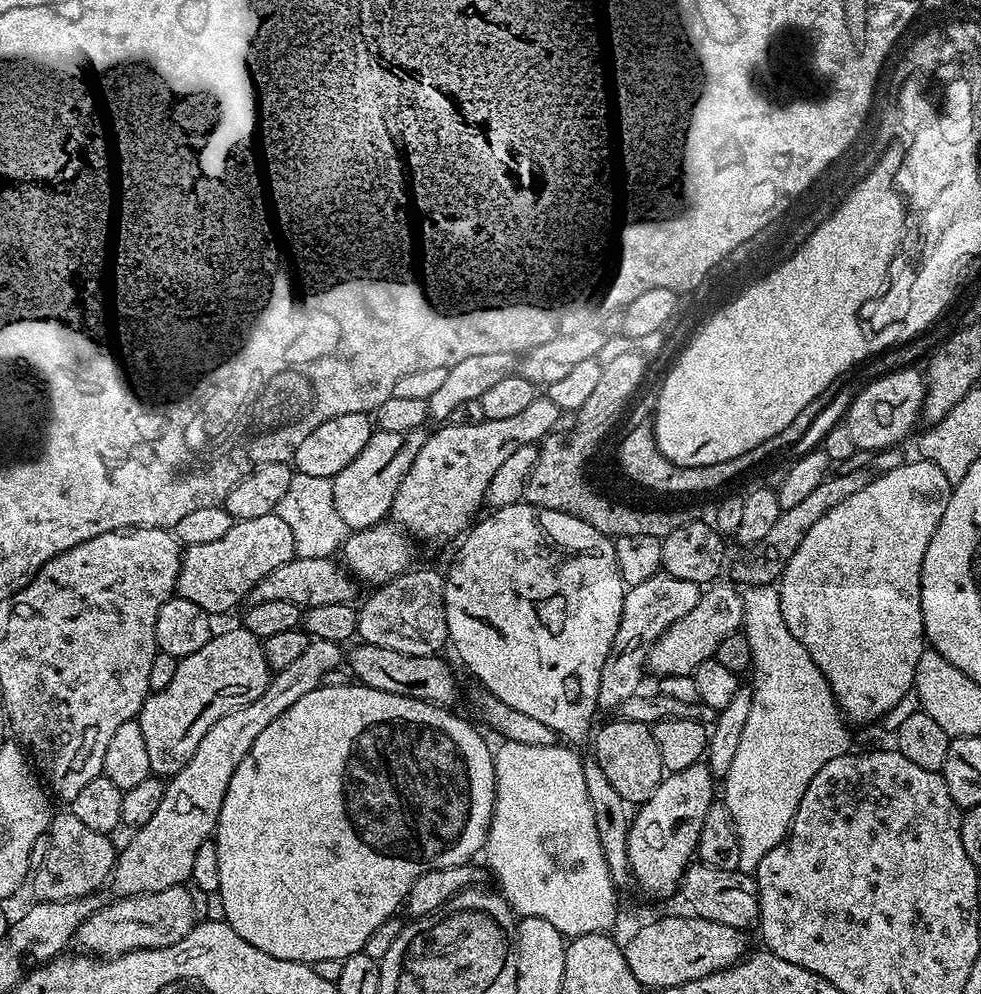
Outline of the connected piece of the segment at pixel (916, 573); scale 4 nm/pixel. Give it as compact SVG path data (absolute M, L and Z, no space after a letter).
M919 458L909 459L898 469L877 475L869 484L862 486L858 494L846 498L846 502L838 502L838 506L822 514L822 518L818 518L818 522L814 522L814 526L806 530L802 542L798 542L798 550L794 550L790 562L786 562L784 573L780 575L778 587L782 618L790 634L794 634L794 638L798 638L802 646L806 646L806 651L810 653L810 658L814 658L818 670L822 670L822 674L830 682L830 690L837 704L853 725L868 724L871 720L879 721L887 712L894 710L894 706L898 706L898 702L902 702L902 698L906 698L908 692L913 691L914 670L918 670L918 658L922 658L926 650L920 597L922 558L926 558L926 546L930 546L930 538L934 538L934 530L938 530L938 522L942 522L942 514L946 514L946 506L952 497L953 487L954 485L946 478L946 474L938 470L938 466Z

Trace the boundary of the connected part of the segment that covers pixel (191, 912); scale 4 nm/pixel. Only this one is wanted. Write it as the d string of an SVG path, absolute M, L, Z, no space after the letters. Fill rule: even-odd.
M181 886L113 899L113 904L112 901L105 903L104 907L90 914L82 926L78 926L75 943L80 943L85 953L97 958L125 956L134 950L174 946L174 942L182 942L182 938L186 938L186 934L190 934L190 930L198 923L196 904L188 890Z

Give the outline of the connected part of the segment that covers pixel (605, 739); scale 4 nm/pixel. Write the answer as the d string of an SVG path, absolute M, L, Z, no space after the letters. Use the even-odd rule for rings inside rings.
M616 718L600 730L597 729L594 755L602 774L610 781L610 789L622 794L629 805L639 806L654 794L654 790L664 779L666 769L662 754L658 754L658 742L654 741L651 727L647 724Z

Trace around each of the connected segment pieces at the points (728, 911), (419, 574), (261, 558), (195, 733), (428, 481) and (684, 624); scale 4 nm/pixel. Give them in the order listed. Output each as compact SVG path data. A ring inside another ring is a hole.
M692 862L684 872L678 892L692 907L689 909L693 916L701 916L710 922L722 922L741 930L755 929L760 923L760 899L755 875L739 870L714 870L714 866Z
M432 568L403 572L389 584L381 584L364 605L359 605L356 636L363 643L386 646L398 654L434 656L443 653L449 643L444 601L445 577Z
M278 515L237 520L223 538L183 549L176 592L209 614L228 612L243 596L245 599L270 570L278 570L278 566L295 556L294 536Z
M236 626L221 636L220 633L213 635L206 646L202 646L202 650L194 650L194 654L179 657L174 678L166 686L166 690L152 692L140 707L138 719L153 773L160 778L170 778L175 772L182 770L182 766L190 762L194 750L198 750L198 742L202 742L206 730L210 730L210 726L214 726L214 722L218 722L222 714L230 714L230 710L238 710L238 706L254 702L254 698L258 698L258 694L266 690L269 679L270 669L262 641L242 626Z
M540 394L534 402L530 402L530 406L525 406L518 415L511 418L484 419L474 426L458 426L448 422L437 427L440 429L436 433L433 431L422 446L422 450L418 450L410 470L406 470L406 478L402 478L398 486L398 494L394 494L390 513L391 523L403 528L417 541L448 540L451 536L459 537L467 533L470 525L477 519L476 511L480 507L482 509L485 507L490 478L494 478L498 466L502 466L502 462L506 462L506 458L514 454L514 450L543 440L559 425L556 423L560 419L562 419L560 408L554 406L554 402L550 402L548 395Z
M720 583L705 587L700 593L698 606L694 606L686 618L678 618L678 622L674 622L657 638L648 651L646 668L651 675L653 672L656 676L691 677L698 665L715 657L718 646L730 634L741 631L744 623L743 595L731 583Z

